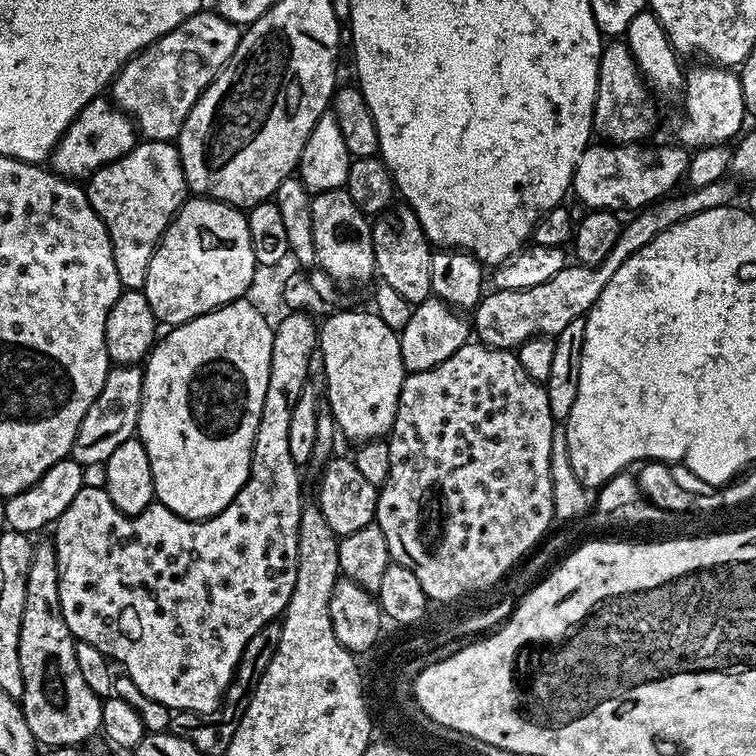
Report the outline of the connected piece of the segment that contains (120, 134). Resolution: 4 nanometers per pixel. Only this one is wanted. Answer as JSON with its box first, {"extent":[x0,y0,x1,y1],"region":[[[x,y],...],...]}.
{"extent":[51,98,138,178],"region":[[[97,98],[87,104],[74,118],[74,122],[64,131],[64,137],[52,151],[51,171],[65,178],[91,177],[93,172],[105,164],[113,164],[138,143],[138,129],[132,119],[108,98]]]}

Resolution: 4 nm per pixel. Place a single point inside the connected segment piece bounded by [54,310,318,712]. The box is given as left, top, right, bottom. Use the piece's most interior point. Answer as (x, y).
(174, 601)

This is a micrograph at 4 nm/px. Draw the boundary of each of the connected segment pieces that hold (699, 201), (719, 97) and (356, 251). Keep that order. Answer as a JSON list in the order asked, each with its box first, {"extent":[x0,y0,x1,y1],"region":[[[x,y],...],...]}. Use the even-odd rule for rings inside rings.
[{"extent":[474,178,736,349],"region":[[[721,178],[710,182],[710,186],[688,188],[681,196],[669,194],[662,200],[639,209],[632,221],[625,223],[618,234],[618,242],[610,249],[610,254],[602,258],[600,264],[569,263],[550,282],[541,282],[538,286],[530,286],[526,290],[492,290],[480,297],[480,303],[474,309],[474,332],[478,335],[479,343],[489,344],[491,348],[519,349],[527,340],[534,340],[541,336],[555,338],[559,332],[566,330],[570,322],[579,316],[587,316],[594,302],[598,302],[598,294],[606,290],[606,282],[614,278],[614,273],[630,254],[642,250],[646,242],[650,242],[662,230],[690,218],[694,214],[702,214],[706,210],[726,208],[733,203],[736,188],[728,178]]]},{"extent":[626,12,745,150],"region":[[[640,12],[628,25],[626,42],[635,58],[641,75],[649,89],[670,100],[684,90],[684,121],[677,130],[675,139],[689,150],[709,148],[712,144],[721,146],[735,141],[745,127],[744,95],[739,75],[728,66],[704,66],[692,68],[688,72],[688,82],[677,62],[677,53],[669,42],[664,27],[651,12]],[[741,127],[741,128],[740,128]],[[729,140],[729,142],[727,141]]]},{"extent":[312,188,376,286],"region":[[[335,188],[329,192],[317,192],[312,196],[312,225],[314,226],[314,246],[316,264],[340,286],[364,284],[373,279],[376,271],[374,246],[372,245],[372,225],[350,198],[346,190]]]}]

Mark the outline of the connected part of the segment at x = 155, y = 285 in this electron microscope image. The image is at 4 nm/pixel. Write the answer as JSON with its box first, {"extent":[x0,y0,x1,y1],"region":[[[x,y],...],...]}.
{"extent":[142,198,257,325],"region":[[[220,198],[212,199],[216,200],[185,199],[152,252],[148,268],[144,272],[142,291],[146,302],[150,302],[150,310],[161,325],[185,324],[202,314],[221,308],[223,304],[234,303],[245,295],[254,278],[257,262],[250,246],[247,215],[223,204]]]}

